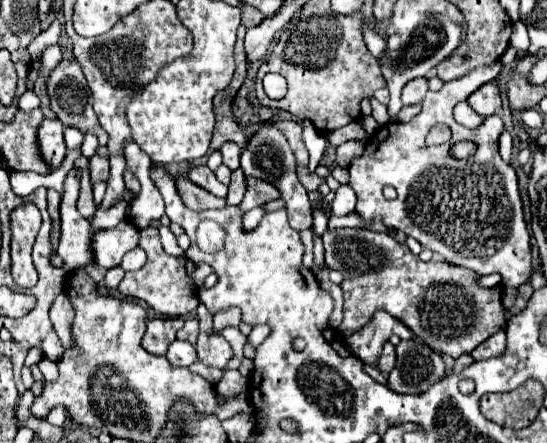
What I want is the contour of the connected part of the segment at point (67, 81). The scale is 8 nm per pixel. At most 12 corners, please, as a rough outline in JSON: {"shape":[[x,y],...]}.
{"shape":[[78,62],[50,72],[52,110],[66,126],[108,136],[92,110],[92,92]]}

